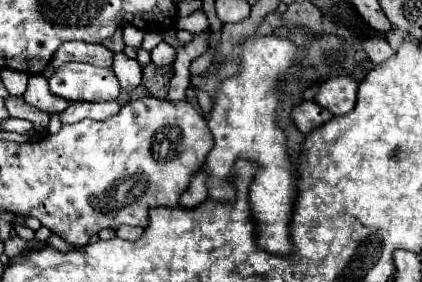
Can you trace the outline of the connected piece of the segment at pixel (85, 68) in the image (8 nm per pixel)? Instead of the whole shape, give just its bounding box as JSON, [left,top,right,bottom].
[49,63,119,101]

